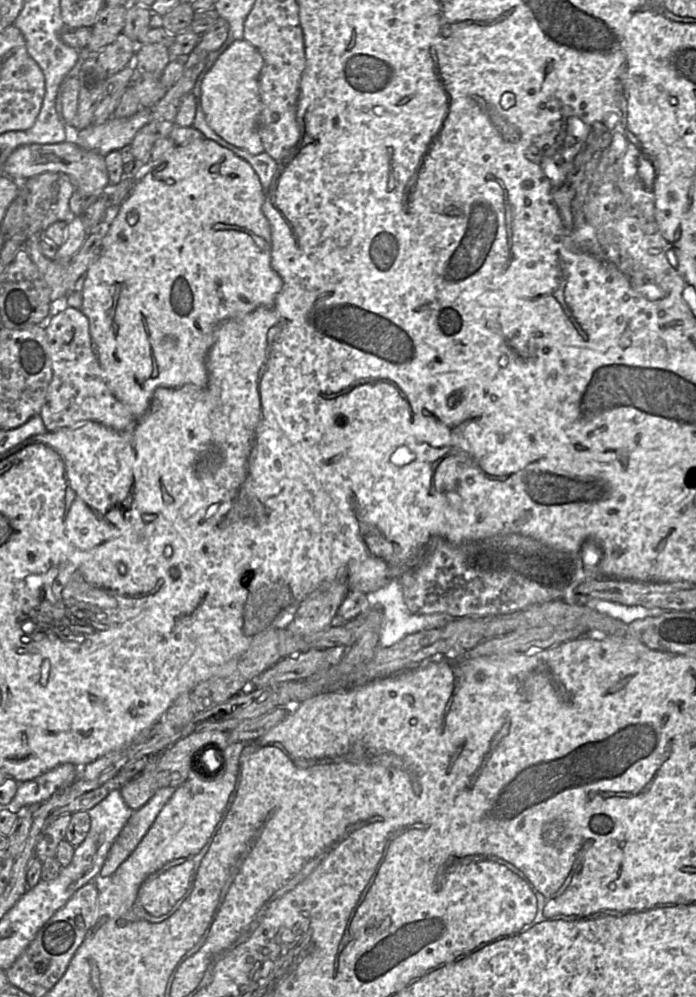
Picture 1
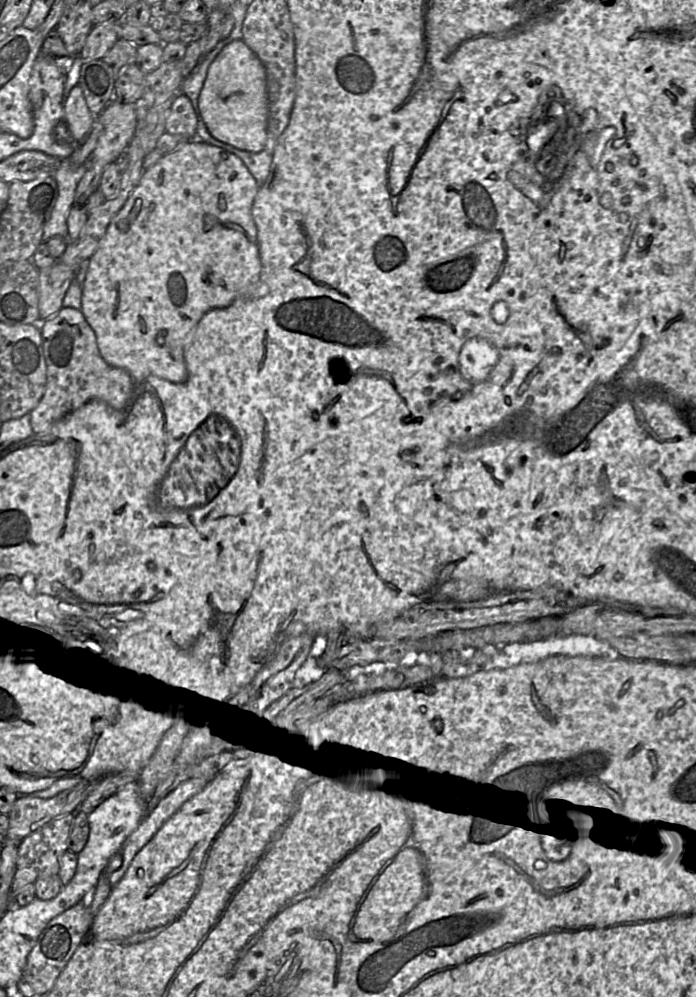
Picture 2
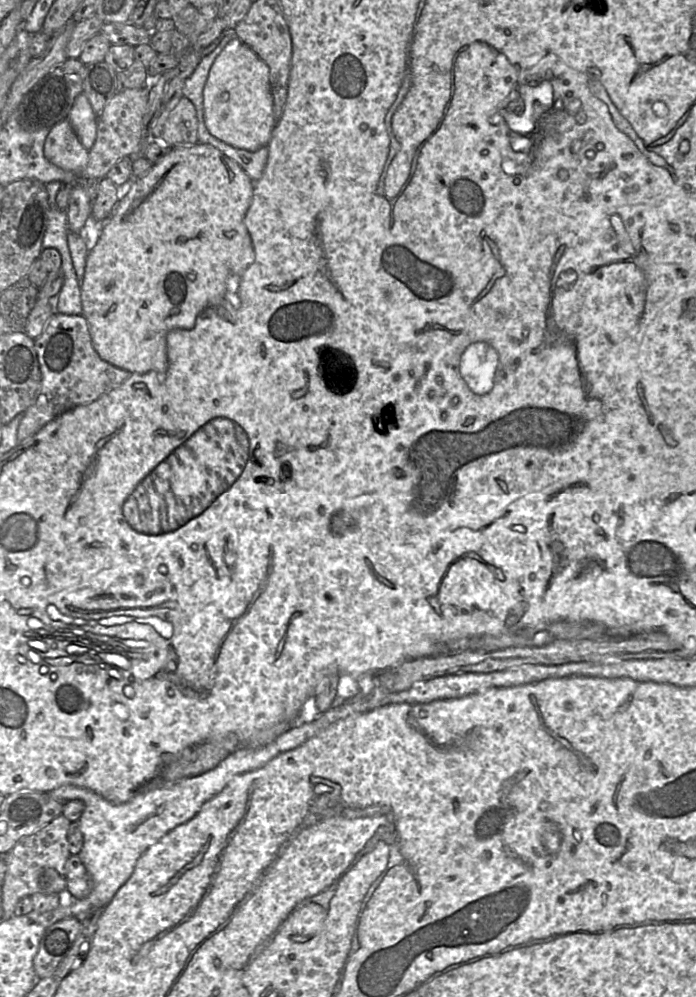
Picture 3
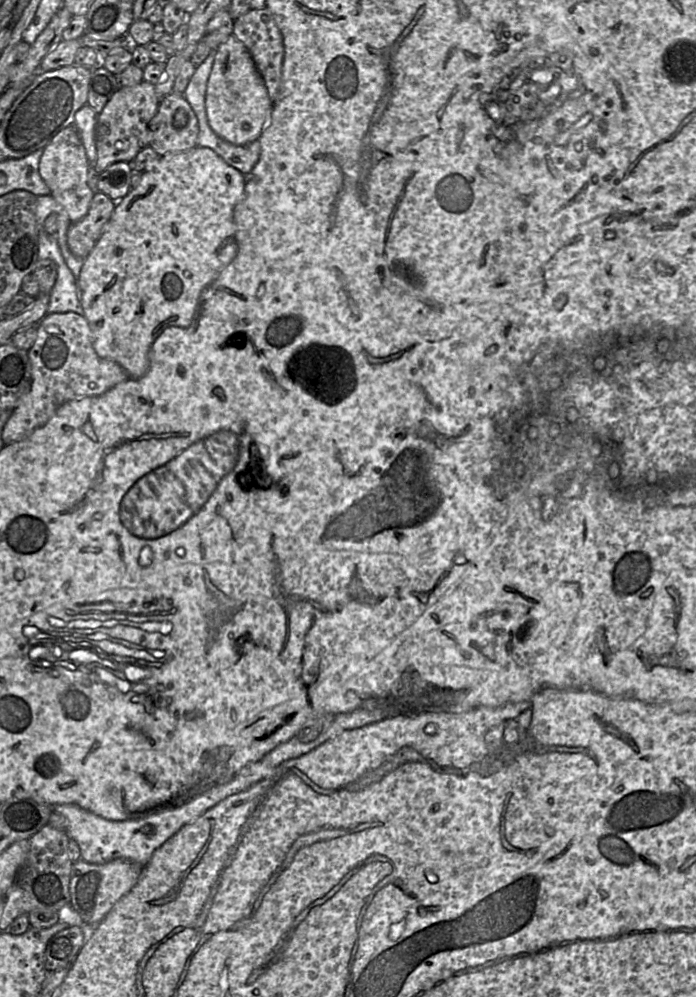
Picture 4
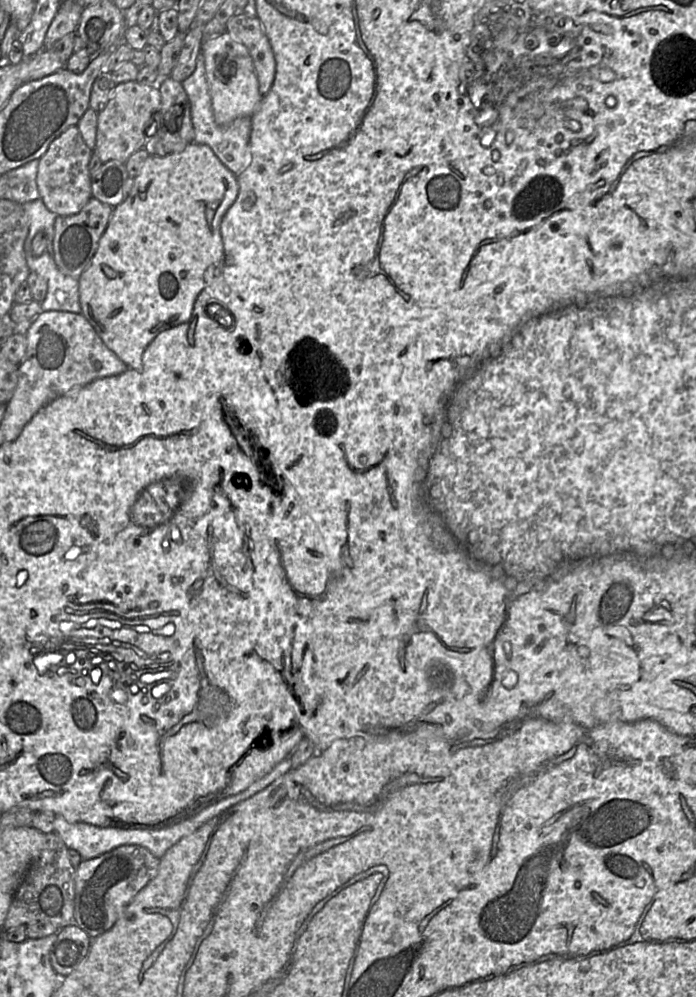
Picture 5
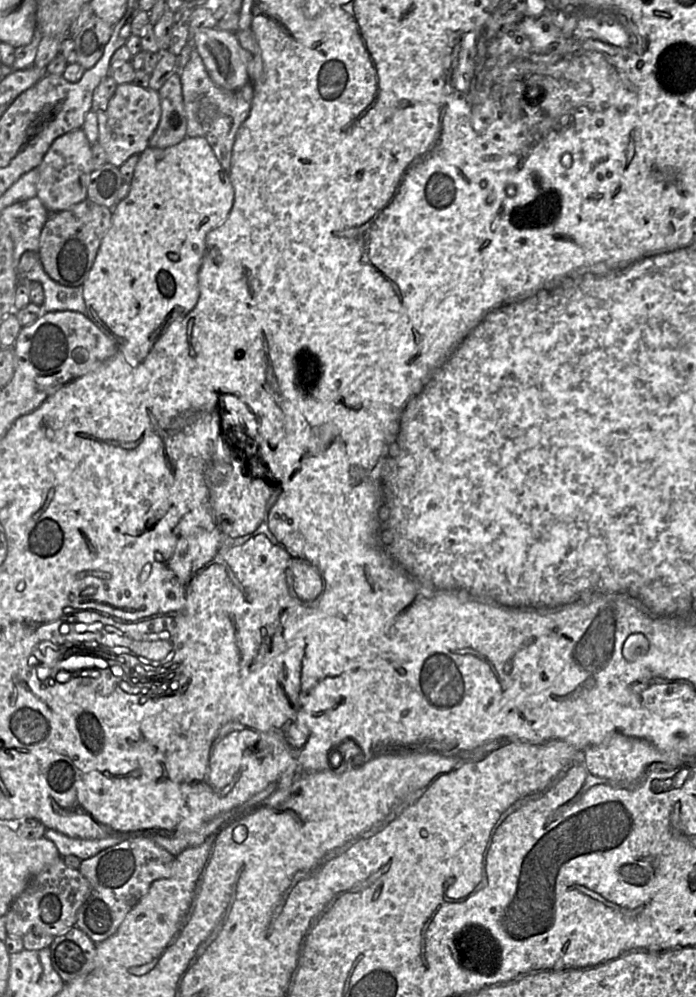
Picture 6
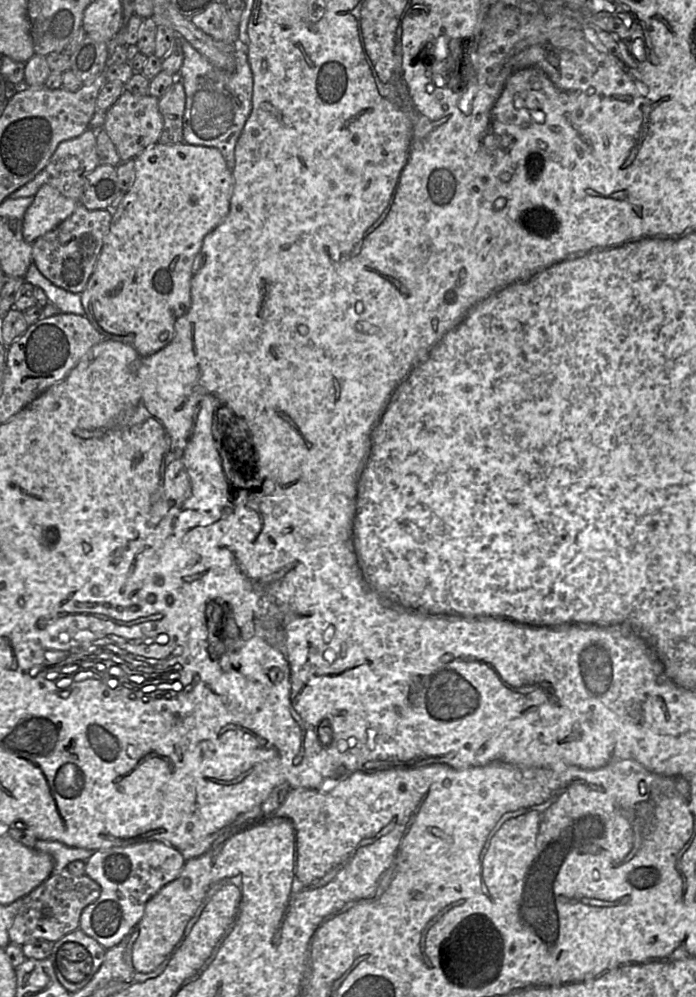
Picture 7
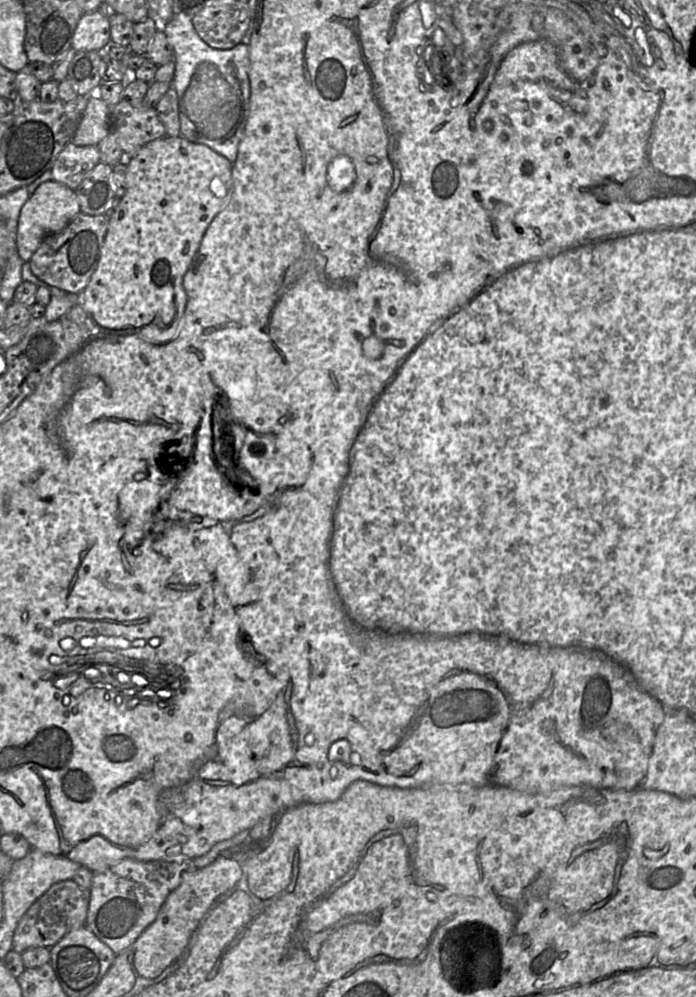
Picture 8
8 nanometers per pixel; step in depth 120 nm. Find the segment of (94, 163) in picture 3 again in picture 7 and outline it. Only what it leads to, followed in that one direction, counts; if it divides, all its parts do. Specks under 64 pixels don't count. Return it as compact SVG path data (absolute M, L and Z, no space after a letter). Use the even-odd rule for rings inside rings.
M124 89L118 100L106 111L103 129L115 145L121 161L135 159L149 146L159 143L163 118L158 102L159 99L151 95L134 95Z

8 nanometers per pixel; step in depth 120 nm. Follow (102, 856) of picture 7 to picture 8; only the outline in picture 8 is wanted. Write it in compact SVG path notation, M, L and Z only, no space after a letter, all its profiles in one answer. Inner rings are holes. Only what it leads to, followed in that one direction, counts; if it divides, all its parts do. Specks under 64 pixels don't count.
M124 859L103 872L93 872L85 925L115 955L121 953L153 923L168 895L180 884L182 875L195 869L193 860L166 862Z

